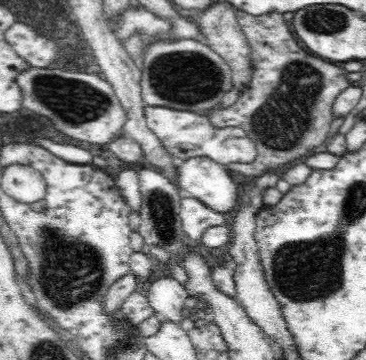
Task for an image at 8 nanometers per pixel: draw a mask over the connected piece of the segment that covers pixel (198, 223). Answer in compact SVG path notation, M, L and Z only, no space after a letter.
M184 194L180 199L180 222L186 238L198 244L206 229L226 225L227 221L222 213L216 213L198 199Z

